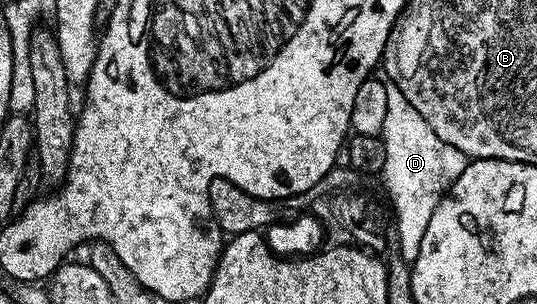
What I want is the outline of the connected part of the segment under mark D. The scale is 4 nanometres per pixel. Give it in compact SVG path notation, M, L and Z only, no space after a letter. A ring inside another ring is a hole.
M389 84L387 88L384 93L384 113L388 117L400 118L386 122L384 133L382 132L386 151L382 185L394 210L396 237L400 240L399 256L410 263L418 255L418 247L422 247L422 235L426 235L426 227L430 223L430 215L434 215L434 207L438 207L438 203L456 182L458 175L462 175L470 159L465 153L458 151L458 147L434 135L430 123L426 123L426 119L419 117L414 107L410 107L406 95L402 95L398 86Z

